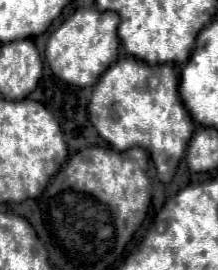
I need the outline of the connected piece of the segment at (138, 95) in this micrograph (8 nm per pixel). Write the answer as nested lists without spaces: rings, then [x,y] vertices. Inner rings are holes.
[[[121,57],[99,77],[99,81],[93,87],[93,95],[89,99],[89,105],[87,105],[89,121],[97,129],[97,133],[107,143],[111,143],[111,147],[115,151],[127,151],[131,147],[145,149],[151,155],[151,159],[157,167],[157,175],[163,183],[171,181],[171,177],[173,177],[173,173],[187,149],[187,141],[193,135],[193,119],[187,113],[187,109],[183,107],[177,87],[179,87],[179,79],[177,79],[177,73],[171,65],[153,65],[151,67],[139,59]]]

